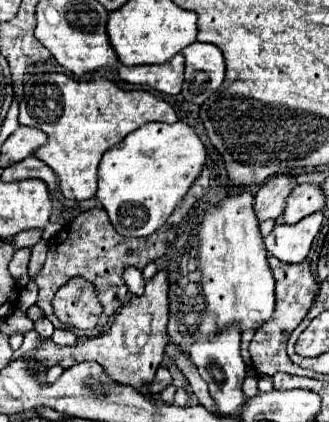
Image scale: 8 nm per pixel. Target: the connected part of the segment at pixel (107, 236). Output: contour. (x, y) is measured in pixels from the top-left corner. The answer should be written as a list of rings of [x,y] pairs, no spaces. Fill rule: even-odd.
[[[91,209],[91,211],[85,211],[85,213],[77,215],[63,231],[59,231],[53,239],[49,239],[49,251],[47,251],[45,265],[43,265],[43,269],[35,277],[35,283],[39,287],[37,305],[43,309],[45,317],[57,329],[63,329],[61,321],[53,313],[53,305],[51,305],[53,295],[69,279],[81,277],[81,279],[85,279],[87,283],[91,283],[95,287],[97,299],[103,305],[103,313],[101,313],[99,323],[97,323],[95,329],[87,329],[87,331],[73,329],[73,333],[77,337],[95,337],[95,335],[99,335],[101,331],[107,329],[109,319],[115,315],[115,311],[119,311],[123,307],[123,303],[125,303],[125,297],[127,297],[129,289],[127,289],[127,285],[123,281],[123,271],[127,267],[143,269],[147,263],[151,263],[157,257],[161,257],[167,251],[167,247],[169,247],[169,235],[171,235],[171,241],[173,241],[175,233],[177,233],[177,225],[181,223],[183,217],[187,217],[187,215],[181,215],[181,211],[177,211],[153,235],[149,235],[145,239],[137,239],[137,237],[127,237],[125,239],[123,235],[119,235],[113,229],[113,225],[109,223],[109,217],[107,217],[107,213],[103,209]]]

